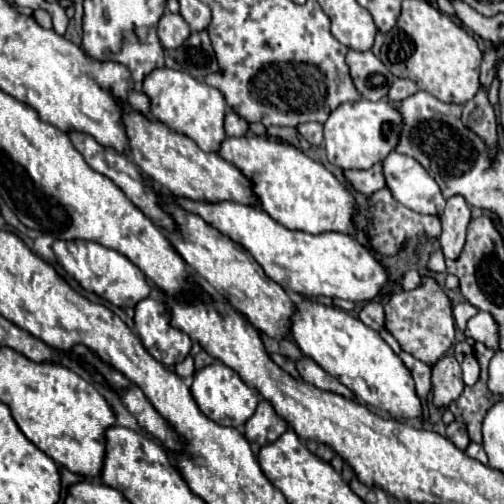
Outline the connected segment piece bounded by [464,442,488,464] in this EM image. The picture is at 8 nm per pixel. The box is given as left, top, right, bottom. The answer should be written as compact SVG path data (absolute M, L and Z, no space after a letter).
M470 442L468 448L466 448L464 452L466 452L470 458L474 458L474 460L478 460L478 462L482 462L482 464L488 464L488 458L486 458L486 452L484 452L482 444L474 444L474 442Z

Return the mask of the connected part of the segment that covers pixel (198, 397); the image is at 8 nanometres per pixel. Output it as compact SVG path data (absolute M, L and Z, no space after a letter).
M214 362L202 370L198 370L194 374L194 384L190 388L196 404L200 406L200 410L212 418L214 422L222 424L222 426L230 426L230 428L238 428L240 424L246 424L246 420L254 414L258 402L260 402L260 394L256 388L248 386L232 368L228 368L222 362Z

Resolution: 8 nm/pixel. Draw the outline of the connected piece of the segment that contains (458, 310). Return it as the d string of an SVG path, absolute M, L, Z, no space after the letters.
M462 302L462 304L458 304L456 308L454 308L454 318L456 318L456 326L460 328L460 330L464 330L466 328L466 322L472 318L472 316L476 316L480 310L476 310L476 306L472 306L472 304L468 304L468 302Z

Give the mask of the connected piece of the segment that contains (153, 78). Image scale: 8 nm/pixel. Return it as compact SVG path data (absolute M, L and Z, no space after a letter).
M158 68L152 74L148 74L144 78L142 90L144 90L144 94L150 96L150 100L152 100L150 112L158 122L166 124L170 130L174 130L178 134L192 138L204 152L220 150L220 142L224 142L224 138L226 138L226 134L224 134L226 102L224 102L224 96L220 94L220 90L216 90L204 82L198 82L190 74L170 70L170 68Z

